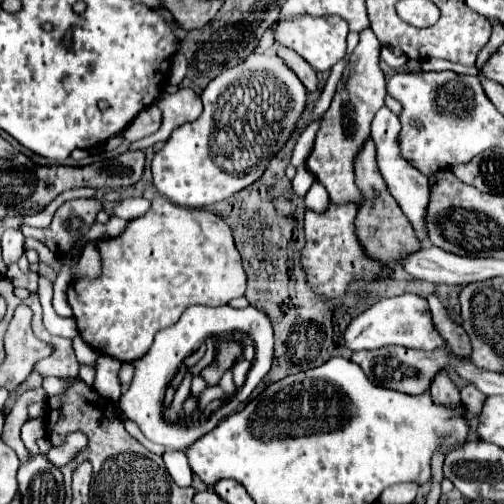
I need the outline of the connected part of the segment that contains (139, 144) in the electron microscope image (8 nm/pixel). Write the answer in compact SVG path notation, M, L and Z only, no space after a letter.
M178 89L178 93L162 93L162 97L158 97L156 105L160 107L164 119L162 119L162 127L158 133L154 133L152 137L146 137L142 141L136 141L130 145L130 151L136 149L146 149L152 147L158 141L166 141L170 137L170 133L188 121L198 119L198 115L202 113L202 101L200 97L192 91L192 89Z

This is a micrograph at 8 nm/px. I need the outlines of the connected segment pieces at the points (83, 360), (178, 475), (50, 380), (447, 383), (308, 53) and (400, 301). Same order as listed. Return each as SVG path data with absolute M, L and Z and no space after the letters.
M80 335L73 339L73 348L76 358L80 364L86 364L92 367L96 366L96 360L100 353L84 342Z
M164 451L162 457L164 457L166 469L168 469L170 477L174 479L174 483L180 487L190 487L192 485L192 471L190 471L186 455L182 451Z
M48 376L43 379L42 387L45 390L46 396L60 395L70 386L70 379L59 379Z
M446 371L438 373L438 377L434 379L432 387L430 387L430 395L434 399L434 403L442 405L442 407L450 407L456 409L460 405L460 393L454 387L454 383L448 379Z
M302 17L296 21L284 21L274 25L276 43L294 49L300 57L304 57L314 71L330 71L346 55L346 35L348 25L342 17Z
M404 293L400 297L390 297L390 299L380 299L376 305L360 313L350 327L344 333L346 347L352 351L362 351L362 349L378 349L389 345L400 345L410 349L424 349L432 351L444 345L442 337L434 333L432 325L432 315L428 309L428 303L424 297L418 297L414 293Z

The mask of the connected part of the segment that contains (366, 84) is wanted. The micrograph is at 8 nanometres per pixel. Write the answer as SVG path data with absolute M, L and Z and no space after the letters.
M372 29L360 33L360 43L348 59L348 65L342 73L342 83L334 93L330 109L324 113L320 129L316 133L314 147L306 159L308 171L320 181L334 205L364 201L360 189L354 183L354 157L362 151L366 141L370 139L370 123L380 107L384 107L386 97L386 79L378 65L380 61L380 41L376 39Z

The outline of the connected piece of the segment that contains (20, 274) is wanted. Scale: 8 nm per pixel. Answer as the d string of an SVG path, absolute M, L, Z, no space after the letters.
M14 263L10 265L6 279L14 285L14 287L24 287L28 291L36 291L38 289L38 273L32 271L20 271L20 267Z

